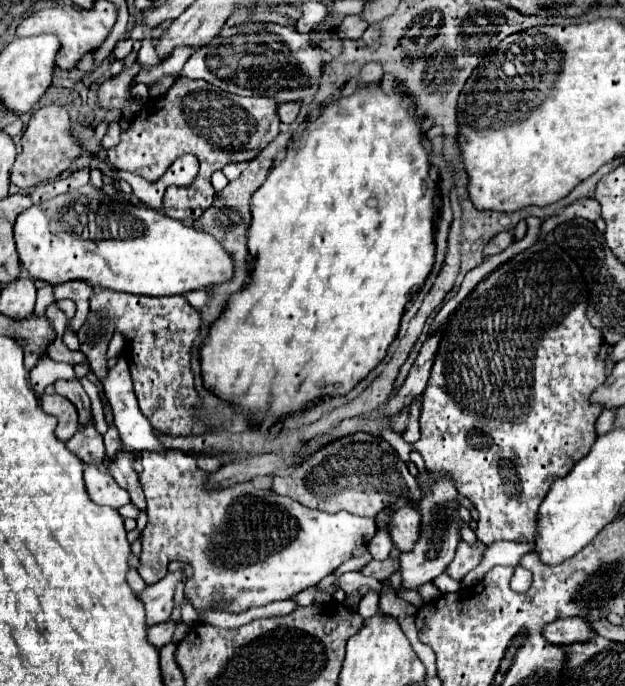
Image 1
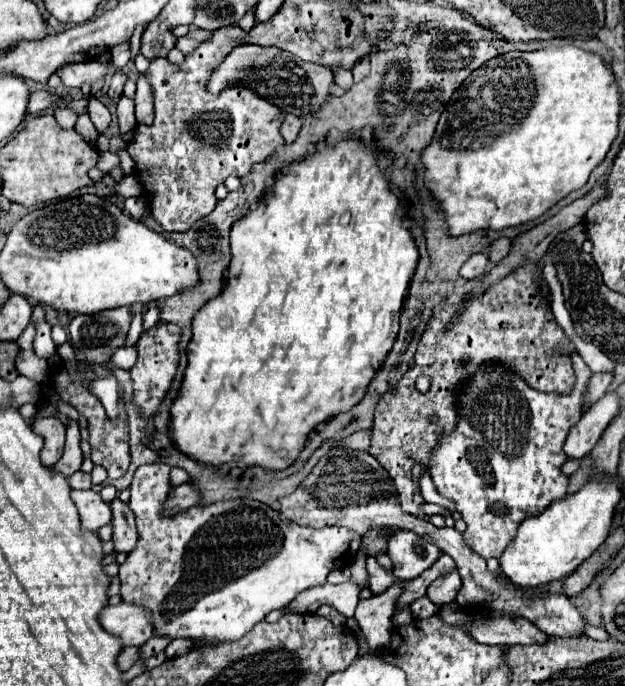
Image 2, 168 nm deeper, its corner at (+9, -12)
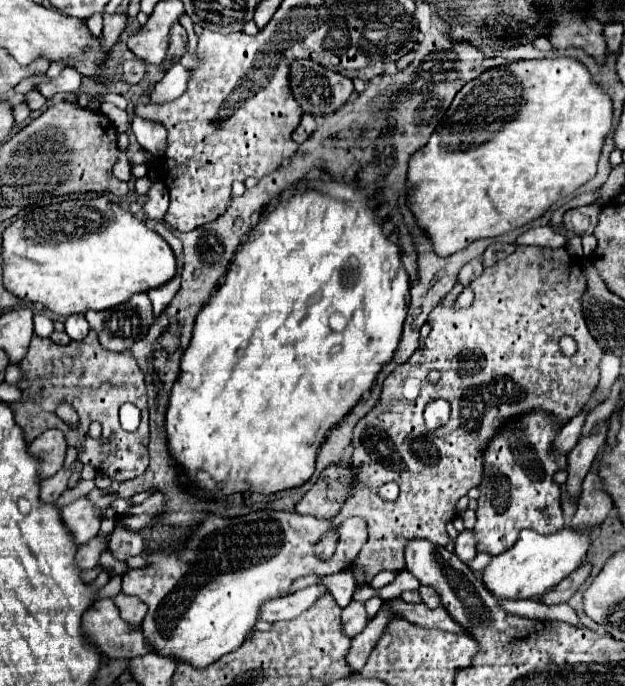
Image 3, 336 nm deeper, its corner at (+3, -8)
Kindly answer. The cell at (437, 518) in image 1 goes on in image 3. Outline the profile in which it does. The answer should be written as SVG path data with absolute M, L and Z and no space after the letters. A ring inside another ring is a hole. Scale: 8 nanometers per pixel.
M351 600L351 604L341 612L341 624L343 624L343 634L349 638L355 638L359 632L363 632L363 628L367 626L365 604Z

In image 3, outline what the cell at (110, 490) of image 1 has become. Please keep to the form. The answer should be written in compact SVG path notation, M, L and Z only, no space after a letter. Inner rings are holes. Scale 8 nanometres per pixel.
M79 498L61 510L61 522L73 534L75 544L85 544L97 536L101 516L97 516L97 508L87 498Z

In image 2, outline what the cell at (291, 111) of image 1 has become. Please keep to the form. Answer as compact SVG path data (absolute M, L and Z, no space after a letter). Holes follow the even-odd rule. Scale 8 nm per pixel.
M285 116L283 124L281 124L281 136L285 138L285 142L293 142L297 138L301 130L301 118L295 118L295 116Z

